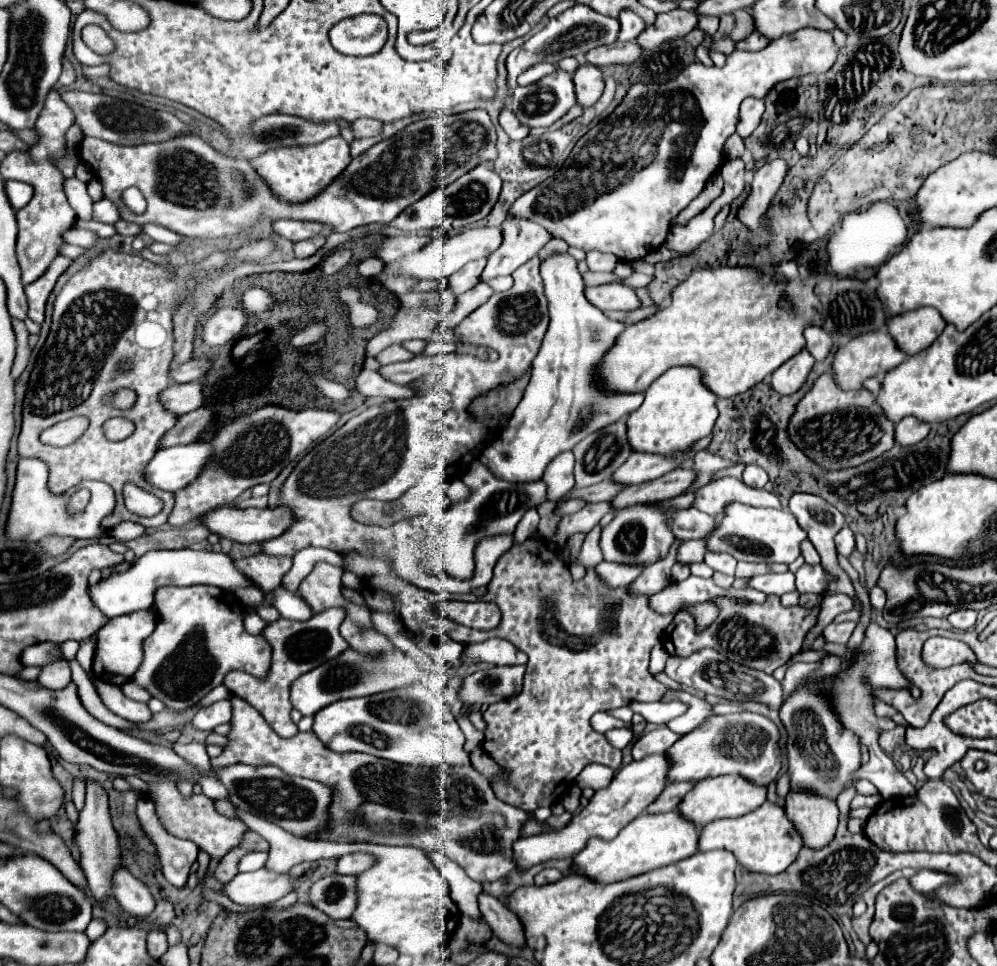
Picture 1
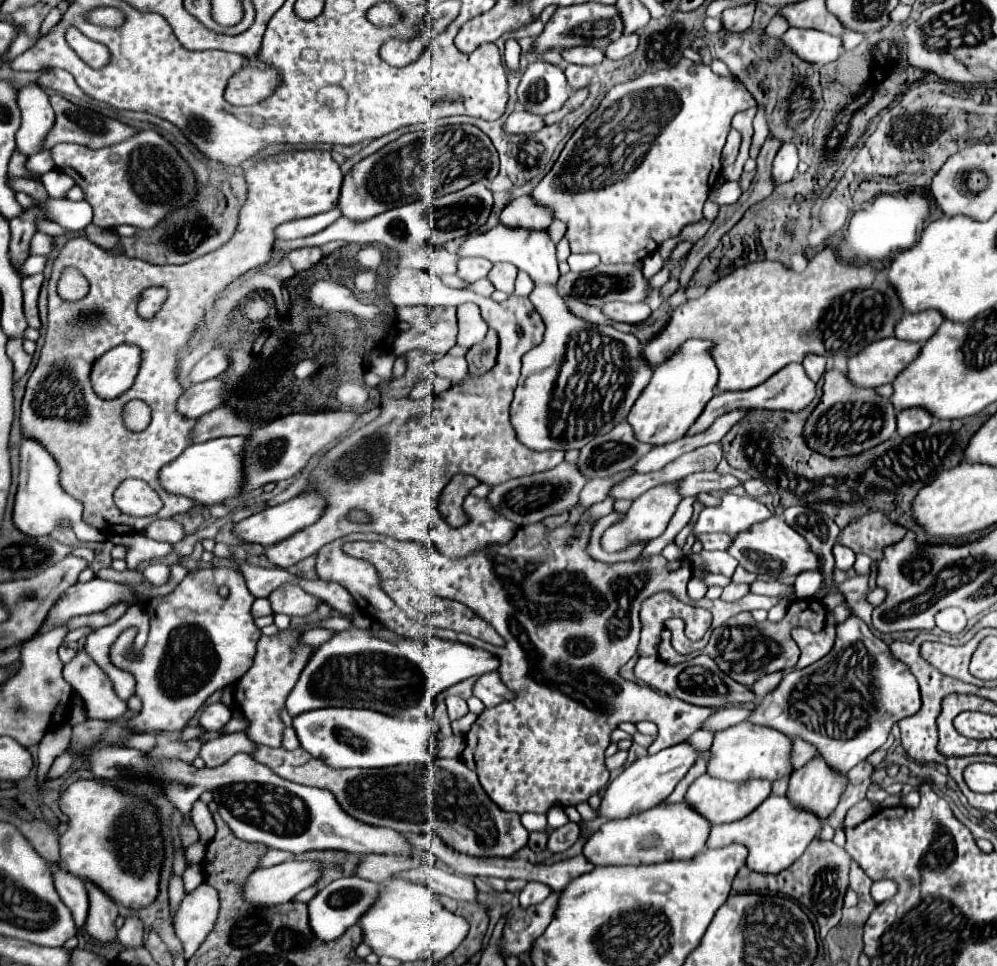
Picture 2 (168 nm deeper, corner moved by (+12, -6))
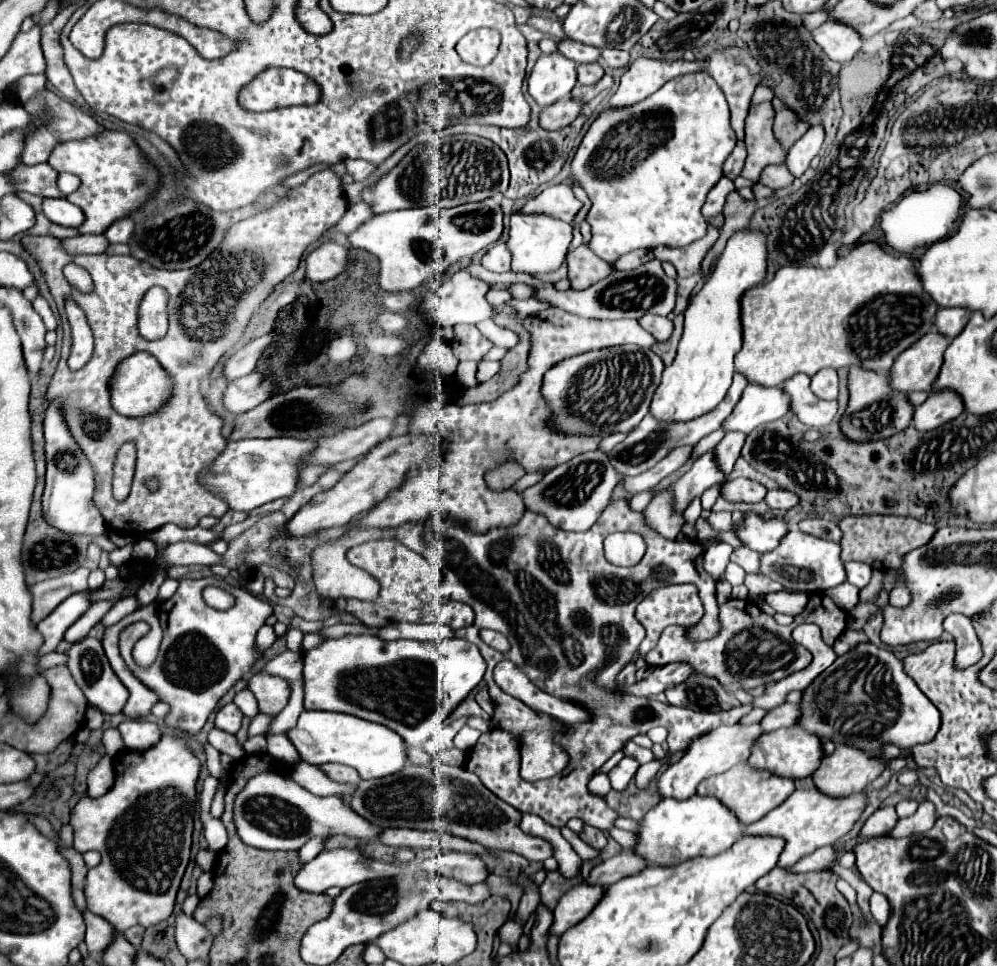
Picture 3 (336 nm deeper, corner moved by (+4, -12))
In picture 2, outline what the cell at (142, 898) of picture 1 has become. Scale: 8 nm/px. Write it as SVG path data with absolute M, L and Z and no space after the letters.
M126 916L124 926L118 930L118 940L126 946L126 948L134 948L134 946L142 946L142 922L138 916Z

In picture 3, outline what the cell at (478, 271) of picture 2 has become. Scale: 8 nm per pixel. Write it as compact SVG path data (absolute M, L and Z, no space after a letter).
M504 242L494 244L482 258L482 266L492 272L508 272L512 264L512 254L508 252L508 246Z

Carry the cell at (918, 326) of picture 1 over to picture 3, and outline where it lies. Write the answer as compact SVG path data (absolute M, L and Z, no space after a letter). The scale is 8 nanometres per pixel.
M942 308L938 310L934 324L944 336L956 338L964 330L964 324L968 324L970 316L972 312L968 312L968 308Z

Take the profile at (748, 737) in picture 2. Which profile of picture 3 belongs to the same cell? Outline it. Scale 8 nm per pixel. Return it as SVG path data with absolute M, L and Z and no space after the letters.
M794 726L794 728L780 728L760 736L760 740L752 748L752 756L748 758L748 764L754 768L766 768L780 776L806 778L812 772L816 772L822 758L824 758L824 750L820 746L820 738L812 732L802 730L800 726Z

